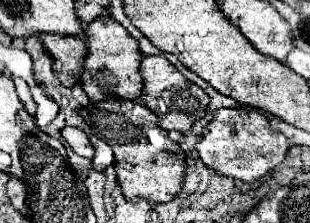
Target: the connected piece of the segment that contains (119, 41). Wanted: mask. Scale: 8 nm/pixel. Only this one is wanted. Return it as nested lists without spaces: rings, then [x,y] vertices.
[[[105,16],[101,20],[95,20],[87,26],[85,36],[89,38],[87,44],[87,58],[85,58],[85,72],[81,76],[81,84],[85,94],[93,104],[105,102],[105,100],[141,100],[143,96],[143,76],[139,72],[139,64],[143,60],[143,54],[139,50],[137,40],[111,16]]]

